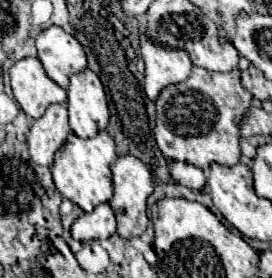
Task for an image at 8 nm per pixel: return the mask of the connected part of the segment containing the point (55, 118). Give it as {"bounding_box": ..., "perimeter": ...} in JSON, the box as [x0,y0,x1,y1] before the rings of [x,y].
{"bounding_box":[27,103,71,165],"perimeter":[[[63,103],[49,105],[45,115],[35,119],[29,135],[27,135],[27,145],[31,159],[39,165],[51,165],[55,151],[61,147],[61,143],[67,139],[71,133],[69,127],[69,113]]]}

